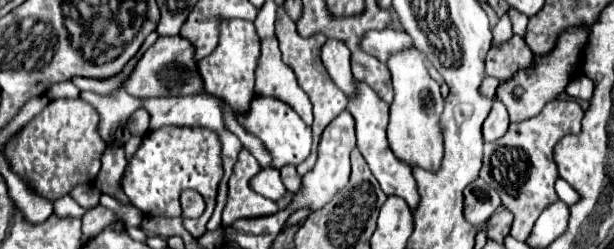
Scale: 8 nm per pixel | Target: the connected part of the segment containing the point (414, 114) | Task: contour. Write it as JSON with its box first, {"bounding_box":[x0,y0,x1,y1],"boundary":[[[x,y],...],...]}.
{"bounding_box":[388,48,444,172],"boundary":[[[410,48],[390,56],[388,68],[394,82],[394,102],[390,104],[390,124],[388,124],[388,142],[404,164],[410,168],[424,168],[436,172],[444,156],[444,138],[440,130],[440,116],[444,110],[444,98],[440,96],[440,86],[434,82],[424,66],[424,56]]]}

